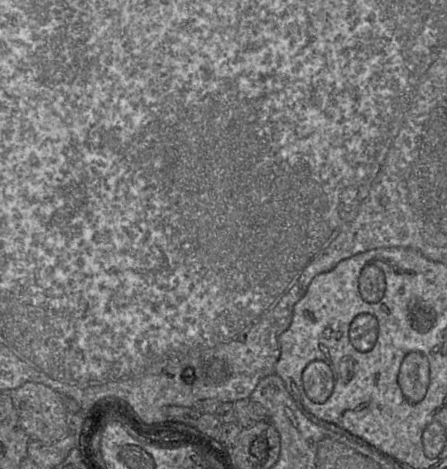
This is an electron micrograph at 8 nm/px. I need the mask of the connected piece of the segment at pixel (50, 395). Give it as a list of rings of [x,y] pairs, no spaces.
[[[33,382],[11,392],[20,425],[30,440],[52,444],[70,433],[62,396],[66,395]]]

